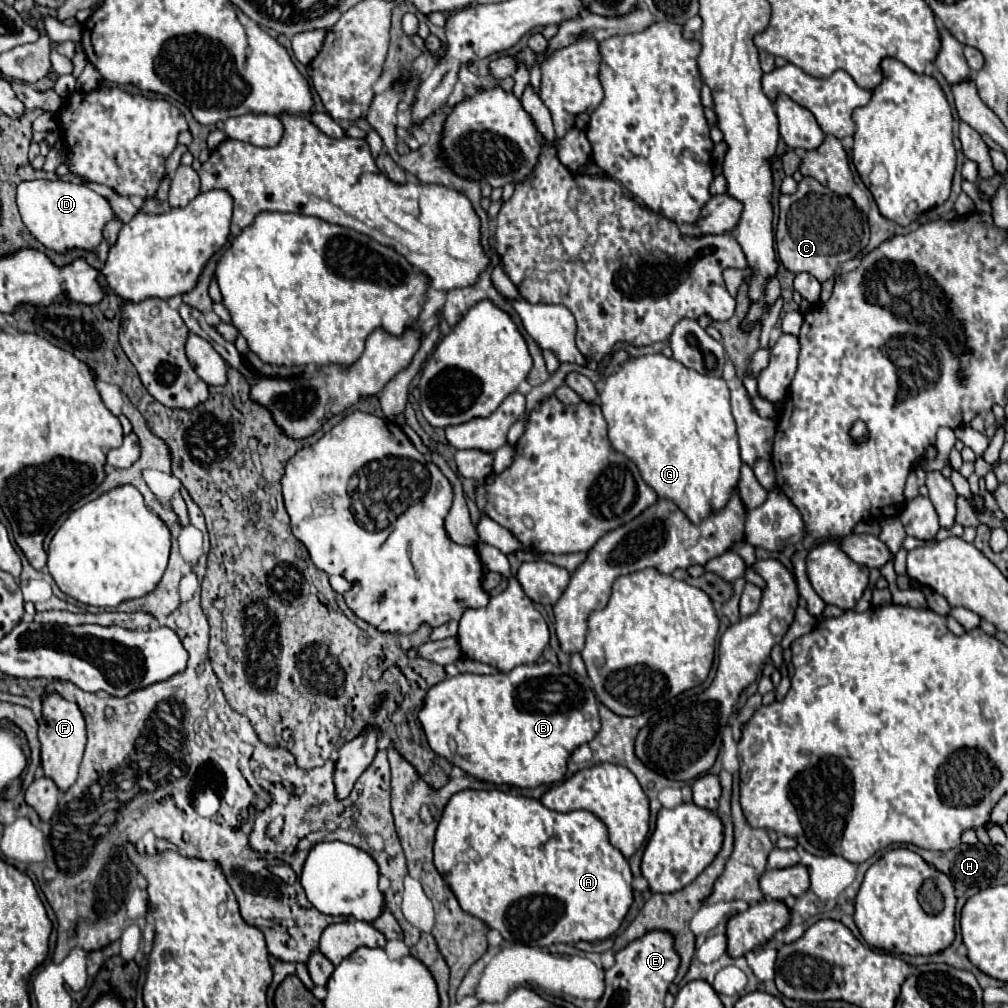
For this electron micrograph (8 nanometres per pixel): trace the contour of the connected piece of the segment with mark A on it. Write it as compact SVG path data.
M461 790L451 796L451 800L447 802L443 816L439 820L437 832L435 832L435 868L439 870L439 874L443 874L445 882L451 886L461 908L467 914L483 920L489 928L499 930L501 936L511 944L543 948L543 946L551 946L557 942L577 944L579 940L587 940L587 942L607 940L609 936L613 936L619 930L629 906L633 904L633 886L631 886L633 874L627 864L627 858L615 846L611 846L609 836L607 836L607 826L599 818L595 818L595 814L591 814L587 810L575 810L575 812L561 814L561 812L545 808L535 798L511 796L501 790L489 790L489 792L487 790Z

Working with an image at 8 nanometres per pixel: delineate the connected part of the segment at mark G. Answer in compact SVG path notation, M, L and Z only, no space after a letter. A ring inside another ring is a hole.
M647 354L637 360L625 360L615 374L605 380L599 394L603 418L609 426L609 440L615 450L625 454L643 474L643 480L661 498L671 498L691 522L701 522L711 510L721 510L739 480L737 426L731 414L729 388L723 378L703 376L681 362L663 354Z

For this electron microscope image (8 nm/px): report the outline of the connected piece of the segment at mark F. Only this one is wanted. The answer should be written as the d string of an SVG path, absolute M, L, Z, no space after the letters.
M51 692L43 700L43 712L41 712L41 722L39 722L39 742L41 742L41 760L43 760L43 770L45 776L53 778L59 790L67 790L75 780L83 756L87 740L87 728L85 728L85 716L79 710L75 702L65 700L61 694Z

